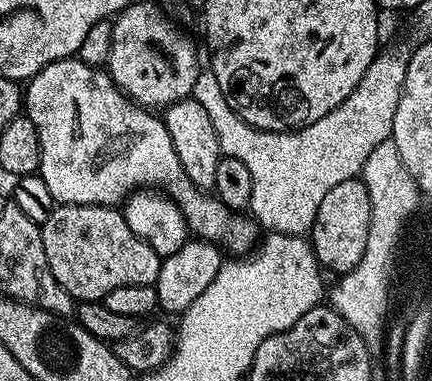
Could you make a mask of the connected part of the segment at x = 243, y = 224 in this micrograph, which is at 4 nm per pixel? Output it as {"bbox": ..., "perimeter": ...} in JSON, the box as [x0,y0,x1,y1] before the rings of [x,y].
{"bbox":[24,58,259,258],"perimeter":[[[77,58],[52,62],[31,76],[25,85],[24,112],[29,116],[32,126],[36,126],[36,134],[40,134],[38,172],[48,185],[55,205],[91,204],[113,208],[121,205],[131,192],[152,188],[161,190],[178,205],[186,219],[187,229],[197,239],[217,244],[238,258],[247,255],[259,243],[259,225],[235,209],[224,206],[224,202],[220,202],[217,196],[197,188],[187,178],[180,166],[180,158],[176,158],[176,146],[172,146],[165,119],[158,117],[157,120],[153,111],[134,103],[114,85],[109,71]]]}

